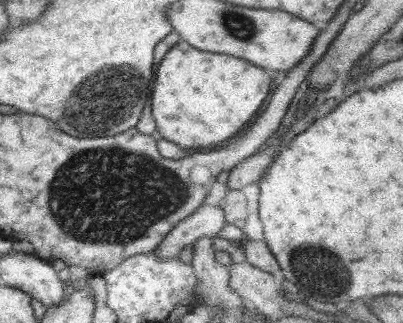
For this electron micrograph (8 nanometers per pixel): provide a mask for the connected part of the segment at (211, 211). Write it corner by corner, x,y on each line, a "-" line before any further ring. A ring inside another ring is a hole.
207,200
174,227
157,247
157,257
167,261
179,255
184,246
202,237
214,238
224,227
226,218
218,201

